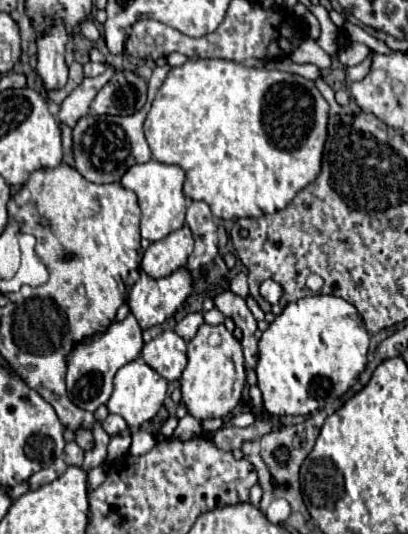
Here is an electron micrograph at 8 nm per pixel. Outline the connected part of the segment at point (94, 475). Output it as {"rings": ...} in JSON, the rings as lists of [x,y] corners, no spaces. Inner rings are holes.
{"rings":[[[101,466],[88,472],[88,483],[90,488],[96,489],[104,480],[106,480],[106,472]]]}

